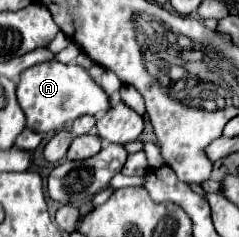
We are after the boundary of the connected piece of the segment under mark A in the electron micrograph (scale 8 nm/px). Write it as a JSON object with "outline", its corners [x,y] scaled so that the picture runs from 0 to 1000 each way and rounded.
{"outline":[[[230,249],[138,274],[88,308],[71,350],[71,426],[113,494],[113,536],[146,561],[255,553],[280,511],[305,511],[331,485],[423,485],[456,460],[456,409],[347,283],[314,266],[264,274]]]}

